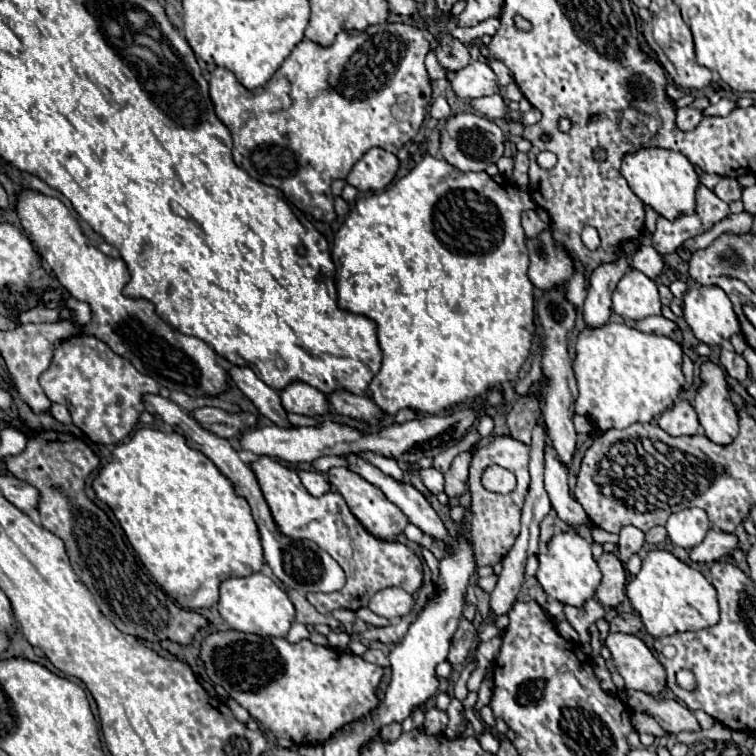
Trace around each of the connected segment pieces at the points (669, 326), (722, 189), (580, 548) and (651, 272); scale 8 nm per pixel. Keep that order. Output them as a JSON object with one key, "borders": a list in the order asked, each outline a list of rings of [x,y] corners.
{"borders":[[[[662,315],[646,317],[646,319],[638,321],[638,323],[634,323],[634,327],[644,331],[644,333],[656,333],[656,335],[672,335],[678,329],[678,325],[674,321],[670,321],[670,319],[662,317]]],[[[722,177],[720,183],[714,187],[714,193],[726,201],[726,203],[732,203],[732,201],[740,201],[740,195],[742,195],[742,187],[738,185],[736,179],[730,179],[730,177]]],[[[564,531],[560,535],[554,535],[552,541],[548,543],[548,551],[544,555],[540,553],[538,561],[540,561],[540,567],[538,567],[536,579],[540,581],[542,589],[550,599],[560,601],[562,605],[582,607],[590,597],[596,595],[602,575],[596,561],[592,559],[590,543],[586,543],[576,531]]],[[[642,245],[642,247],[634,253],[630,267],[642,271],[642,273],[644,273],[646,277],[650,277],[650,279],[656,279],[656,277],[660,277],[660,275],[664,273],[666,263],[664,263],[664,259],[660,257],[660,253],[658,253],[654,247]]]]}

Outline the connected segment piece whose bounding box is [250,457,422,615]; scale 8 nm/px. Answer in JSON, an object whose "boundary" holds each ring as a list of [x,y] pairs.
{"boundary":[[[258,457],[254,463],[250,463],[256,479],[258,479],[258,485],[264,493],[264,499],[266,503],[270,505],[270,511],[272,511],[272,517],[276,521],[276,525],[280,527],[280,531],[288,537],[294,537],[294,539],[310,539],[314,541],[318,547],[324,547],[324,551],[336,559],[340,563],[340,567],[344,569],[346,573],[346,585],[336,591],[336,593],[310,593],[308,595],[308,601],[324,615],[332,613],[334,609],[360,609],[360,607],[366,607],[370,597],[374,593],[378,593],[380,589],[386,589],[386,587],[400,587],[404,589],[406,593],[416,593],[418,587],[422,585],[422,563],[420,559],[404,545],[404,543],[396,543],[396,541],[380,541],[376,537],[372,537],[370,533],[364,531],[364,527],[356,521],[356,517],[350,513],[346,501],[342,499],[342,495],[338,491],[328,491],[324,493],[322,497],[314,497],[310,495],[304,485],[300,483],[296,471],[288,469],[286,465],[282,465],[280,461],[272,459],[272,457]]]}

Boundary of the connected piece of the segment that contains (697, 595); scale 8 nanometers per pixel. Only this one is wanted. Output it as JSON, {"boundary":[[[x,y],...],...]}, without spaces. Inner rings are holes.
{"boundary":[[[650,551],[640,573],[628,583],[626,595],[640,613],[642,623],[654,639],[684,631],[700,631],[720,621],[720,607],[714,585],[696,569],[682,563],[668,551]]]}

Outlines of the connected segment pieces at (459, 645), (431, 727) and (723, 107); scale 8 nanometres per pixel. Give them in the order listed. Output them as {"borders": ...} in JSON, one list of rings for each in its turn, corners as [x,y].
{"borders":[[[[462,621],[460,627],[456,629],[454,637],[452,637],[452,643],[450,643],[450,653],[448,653],[448,661],[452,665],[460,665],[460,663],[466,663],[468,655],[470,655],[470,649],[474,645],[474,639],[476,639],[476,629],[470,621]]],[[[430,707],[426,711],[426,719],[424,719],[424,725],[422,725],[422,733],[432,735],[432,737],[434,735],[442,735],[444,729],[446,729],[446,725],[448,725],[448,715],[442,713],[442,711],[438,711],[436,707]]],[[[722,98],[717,104],[711,104],[708,109],[704,109],[704,116],[720,116],[725,117],[736,108],[736,102]]]]}

